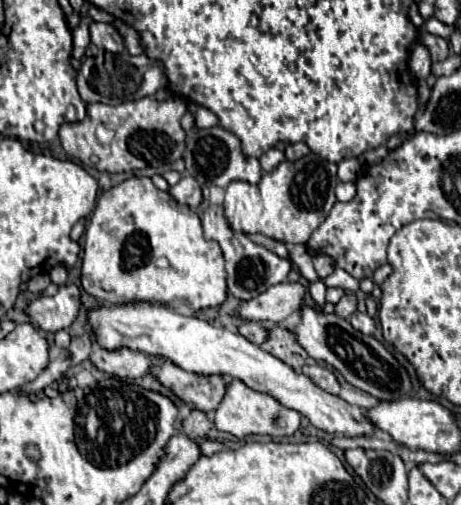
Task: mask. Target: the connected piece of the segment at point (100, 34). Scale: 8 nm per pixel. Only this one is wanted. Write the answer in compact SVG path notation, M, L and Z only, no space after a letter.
M91 24L91 42L95 46L103 46L107 52L121 54L125 52L125 42L123 36L111 26L111 24Z

